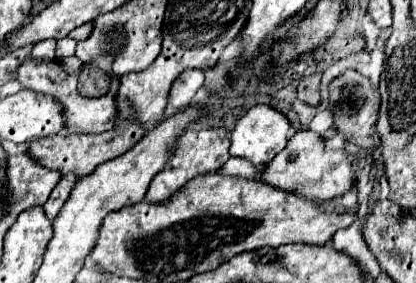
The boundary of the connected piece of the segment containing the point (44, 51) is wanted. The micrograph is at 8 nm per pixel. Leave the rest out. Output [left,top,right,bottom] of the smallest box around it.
[31,39,57,61]

